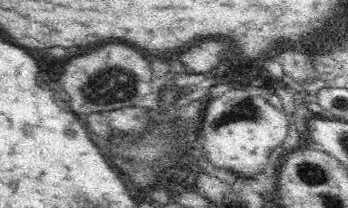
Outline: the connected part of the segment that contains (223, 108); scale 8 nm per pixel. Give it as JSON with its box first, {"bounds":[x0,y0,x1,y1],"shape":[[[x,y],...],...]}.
{"bounds":[201,91,289,177],"shape":[[[225,91],[221,97],[213,97],[205,107],[207,119],[201,127],[203,147],[209,161],[215,167],[237,169],[245,177],[257,175],[257,169],[263,169],[273,153],[273,149],[283,143],[289,135],[289,121],[285,114],[271,106],[257,91]]]}

